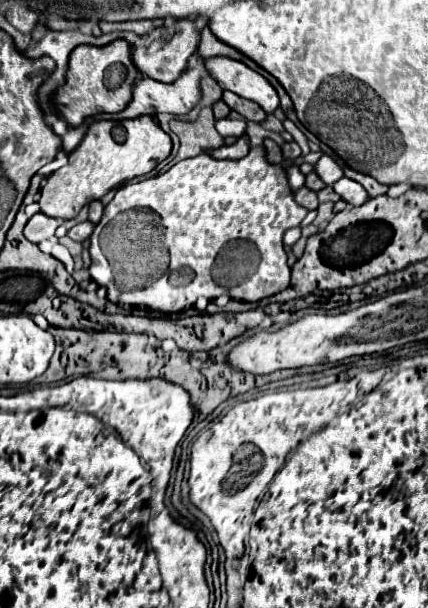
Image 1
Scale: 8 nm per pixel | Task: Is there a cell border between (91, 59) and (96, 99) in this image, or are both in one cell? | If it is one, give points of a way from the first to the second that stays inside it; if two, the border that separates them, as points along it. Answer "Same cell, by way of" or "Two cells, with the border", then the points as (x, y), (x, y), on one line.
Same cell, by way of (94, 79)

